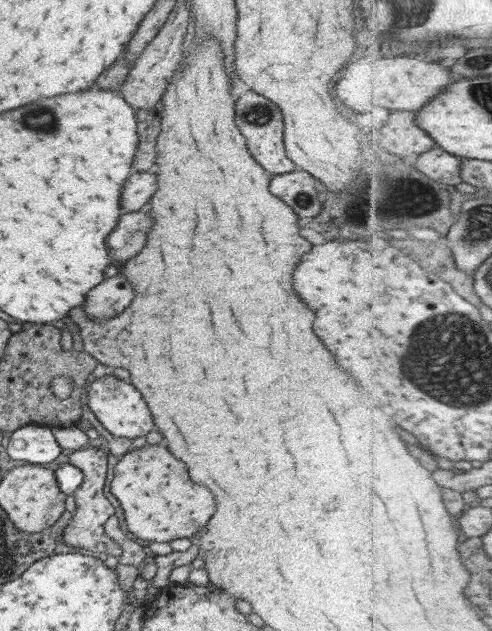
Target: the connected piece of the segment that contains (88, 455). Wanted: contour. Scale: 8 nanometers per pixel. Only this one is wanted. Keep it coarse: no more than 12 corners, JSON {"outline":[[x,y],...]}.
{"outline":[[84,446],[68,456],[81,470],[74,515],[61,530],[76,551],[116,551],[103,532],[114,514],[104,496],[106,455]]}

